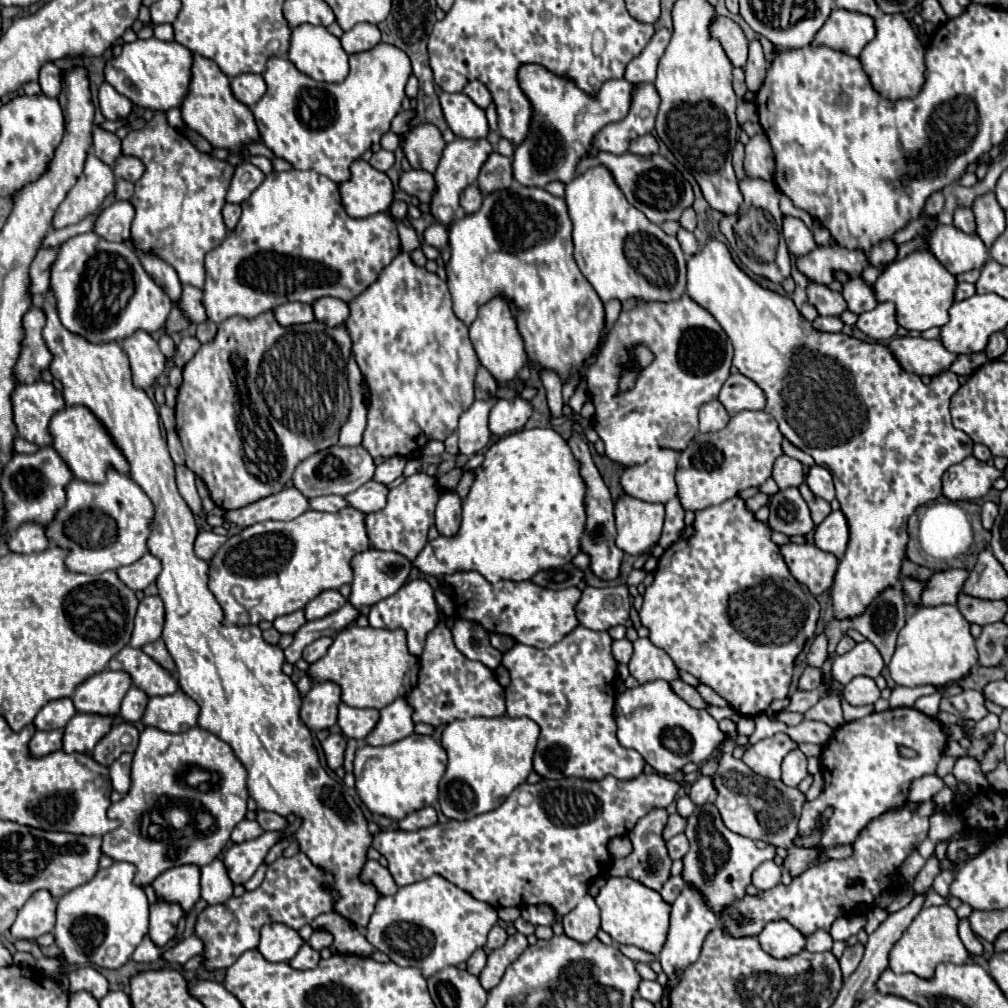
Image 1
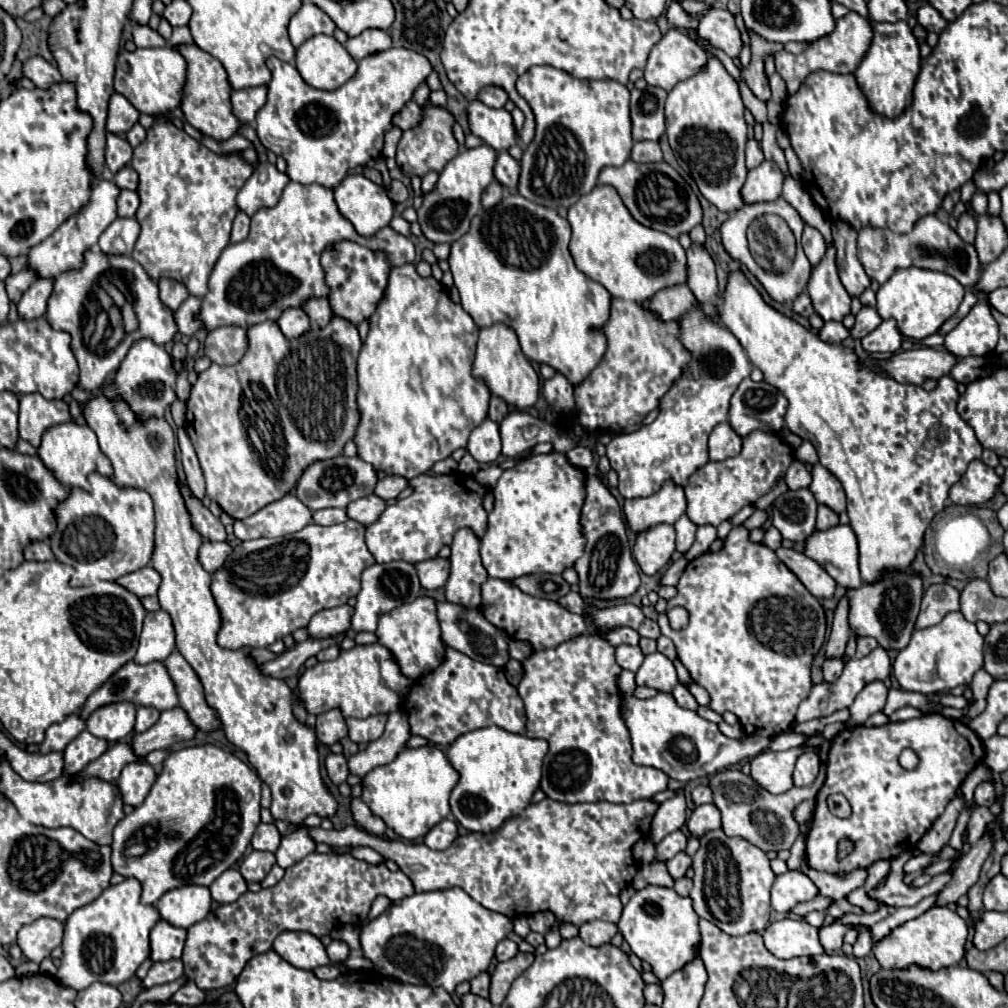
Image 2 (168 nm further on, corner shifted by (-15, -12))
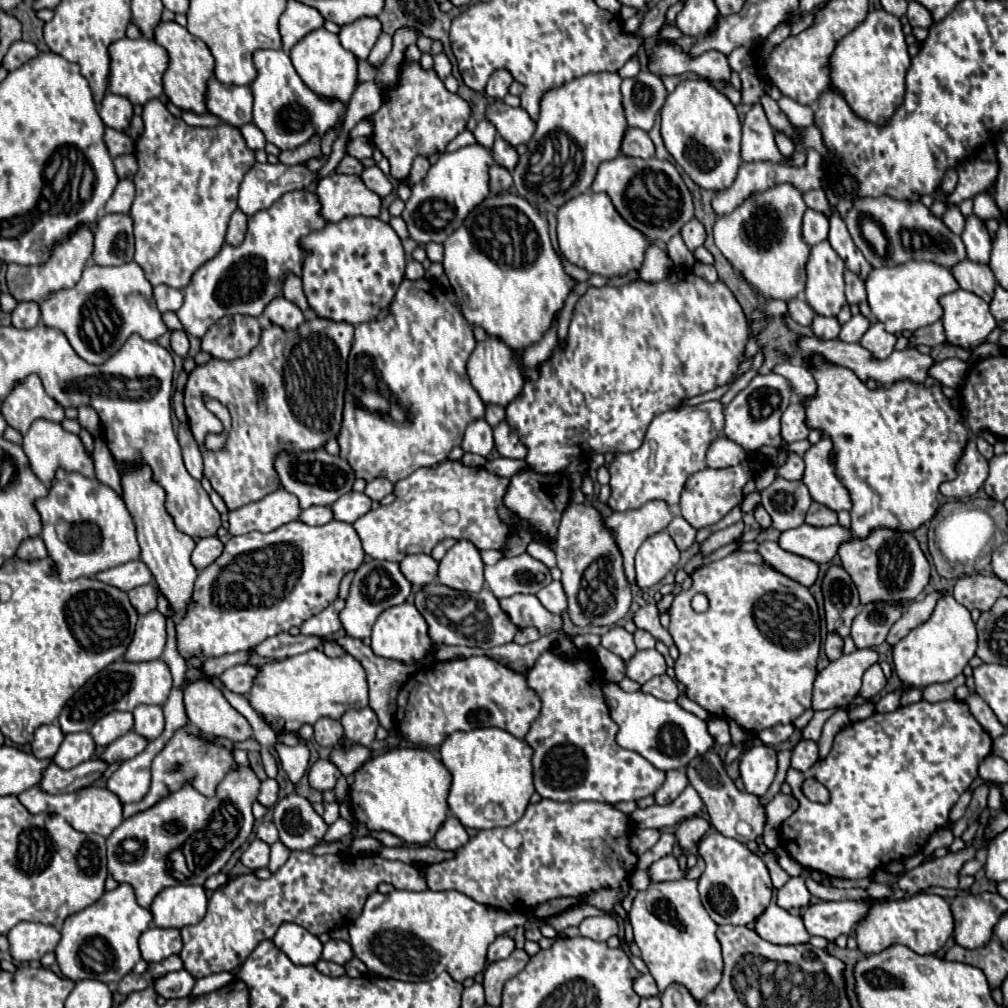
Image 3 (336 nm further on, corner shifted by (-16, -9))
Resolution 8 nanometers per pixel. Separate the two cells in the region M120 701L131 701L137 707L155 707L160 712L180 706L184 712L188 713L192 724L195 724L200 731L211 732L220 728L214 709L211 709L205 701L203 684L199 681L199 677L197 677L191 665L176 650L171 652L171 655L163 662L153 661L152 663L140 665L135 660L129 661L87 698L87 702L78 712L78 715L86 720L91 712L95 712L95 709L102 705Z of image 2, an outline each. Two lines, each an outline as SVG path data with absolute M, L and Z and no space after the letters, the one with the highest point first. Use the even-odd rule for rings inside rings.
M174 650L162 663L175 684L179 706L188 713L192 724L195 724L196 728L202 732L219 729L218 717L216 717L214 709L211 709L205 701L203 684L183 655Z
M134 660L123 665L121 669L118 669L118 671L109 677L104 685L96 689L95 693L87 698L87 702L85 702L85 705L83 705L80 712L78 712L78 715L86 720L89 718L91 712L95 712L95 709L102 705L120 701L131 701L131 703L134 703L137 707L155 707L155 709L160 712L179 706L179 697L175 684L173 684L173 680L171 680L165 665L160 661L140 665Z

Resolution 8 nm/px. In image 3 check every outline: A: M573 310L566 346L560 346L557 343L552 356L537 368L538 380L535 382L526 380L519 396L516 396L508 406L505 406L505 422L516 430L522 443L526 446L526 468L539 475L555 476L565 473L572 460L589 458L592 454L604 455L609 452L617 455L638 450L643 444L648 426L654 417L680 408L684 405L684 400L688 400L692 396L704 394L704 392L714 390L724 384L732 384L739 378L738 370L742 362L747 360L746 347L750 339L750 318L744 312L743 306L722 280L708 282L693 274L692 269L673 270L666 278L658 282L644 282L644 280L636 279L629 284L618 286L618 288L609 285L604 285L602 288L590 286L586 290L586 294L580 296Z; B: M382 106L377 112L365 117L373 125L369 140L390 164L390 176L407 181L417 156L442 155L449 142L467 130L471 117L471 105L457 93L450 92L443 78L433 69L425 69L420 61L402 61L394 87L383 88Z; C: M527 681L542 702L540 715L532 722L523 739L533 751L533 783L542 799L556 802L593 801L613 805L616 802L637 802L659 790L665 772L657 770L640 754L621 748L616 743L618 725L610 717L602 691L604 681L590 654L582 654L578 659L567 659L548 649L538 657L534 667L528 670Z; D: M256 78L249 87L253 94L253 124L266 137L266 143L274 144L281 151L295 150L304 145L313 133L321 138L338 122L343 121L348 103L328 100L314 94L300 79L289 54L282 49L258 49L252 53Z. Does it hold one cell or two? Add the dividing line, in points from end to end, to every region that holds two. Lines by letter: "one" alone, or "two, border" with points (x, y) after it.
A: one
B: one
C: one
D: one

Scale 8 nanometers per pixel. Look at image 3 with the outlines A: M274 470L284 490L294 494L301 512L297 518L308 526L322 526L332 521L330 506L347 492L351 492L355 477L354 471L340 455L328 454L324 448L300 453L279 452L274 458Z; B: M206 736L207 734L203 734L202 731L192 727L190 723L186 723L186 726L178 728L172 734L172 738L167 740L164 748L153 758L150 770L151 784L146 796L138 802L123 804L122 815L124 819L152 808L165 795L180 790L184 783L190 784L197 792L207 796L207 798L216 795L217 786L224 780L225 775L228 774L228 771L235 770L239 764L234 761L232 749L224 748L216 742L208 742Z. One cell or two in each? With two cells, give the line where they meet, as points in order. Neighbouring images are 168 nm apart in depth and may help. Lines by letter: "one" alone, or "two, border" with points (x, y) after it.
A: two, border (328, 507), (325, 505), (310, 505), (307, 508), (301, 509)
B: one

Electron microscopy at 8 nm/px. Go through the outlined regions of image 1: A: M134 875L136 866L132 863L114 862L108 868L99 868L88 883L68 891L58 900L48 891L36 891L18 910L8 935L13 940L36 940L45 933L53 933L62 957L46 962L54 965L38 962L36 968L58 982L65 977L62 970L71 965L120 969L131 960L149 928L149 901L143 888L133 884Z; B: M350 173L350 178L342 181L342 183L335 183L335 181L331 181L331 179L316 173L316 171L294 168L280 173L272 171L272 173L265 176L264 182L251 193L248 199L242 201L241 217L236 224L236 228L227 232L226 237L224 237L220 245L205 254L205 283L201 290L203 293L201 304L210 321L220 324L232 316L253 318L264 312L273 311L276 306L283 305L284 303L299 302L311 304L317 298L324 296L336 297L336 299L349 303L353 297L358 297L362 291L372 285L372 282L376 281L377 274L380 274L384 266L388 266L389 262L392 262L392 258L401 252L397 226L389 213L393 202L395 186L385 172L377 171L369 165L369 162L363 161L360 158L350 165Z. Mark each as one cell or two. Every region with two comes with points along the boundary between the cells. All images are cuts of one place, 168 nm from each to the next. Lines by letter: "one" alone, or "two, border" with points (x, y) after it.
A: two, border (57, 900), (55, 916), (53, 932)
B: two, border (337, 183), (341, 205), (353, 218), (366, 217), (376, 212), (388, 212)

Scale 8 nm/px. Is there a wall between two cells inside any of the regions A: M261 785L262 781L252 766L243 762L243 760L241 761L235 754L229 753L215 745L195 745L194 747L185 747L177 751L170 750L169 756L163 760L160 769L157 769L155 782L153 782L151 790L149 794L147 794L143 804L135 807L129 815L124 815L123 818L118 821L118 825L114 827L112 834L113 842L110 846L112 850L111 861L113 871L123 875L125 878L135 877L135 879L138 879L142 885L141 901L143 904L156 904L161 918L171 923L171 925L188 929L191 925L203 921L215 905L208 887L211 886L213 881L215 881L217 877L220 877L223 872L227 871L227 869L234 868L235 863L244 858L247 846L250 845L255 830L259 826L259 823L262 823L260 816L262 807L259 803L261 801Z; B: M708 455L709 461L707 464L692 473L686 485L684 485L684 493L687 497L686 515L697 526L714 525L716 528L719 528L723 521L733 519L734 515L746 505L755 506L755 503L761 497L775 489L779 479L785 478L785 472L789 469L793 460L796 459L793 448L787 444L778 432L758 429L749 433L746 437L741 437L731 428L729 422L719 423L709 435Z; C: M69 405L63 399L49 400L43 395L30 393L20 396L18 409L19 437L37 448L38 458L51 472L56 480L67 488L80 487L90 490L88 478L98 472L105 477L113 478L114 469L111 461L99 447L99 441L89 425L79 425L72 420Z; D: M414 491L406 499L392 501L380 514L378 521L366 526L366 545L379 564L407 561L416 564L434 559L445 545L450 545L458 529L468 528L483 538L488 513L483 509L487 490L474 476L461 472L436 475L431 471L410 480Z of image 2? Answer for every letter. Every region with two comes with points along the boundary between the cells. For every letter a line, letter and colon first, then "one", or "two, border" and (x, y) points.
A: two, border (207, 888), (201, 884), (177, 886), (167, 890), (156, 903)
B: two, border (742, 437), (741, 448), (736, 454), (722, 460), (709, 460)
C: two, border (72, 420), (51, 426), (42, 435), (37, 448)
D: one

